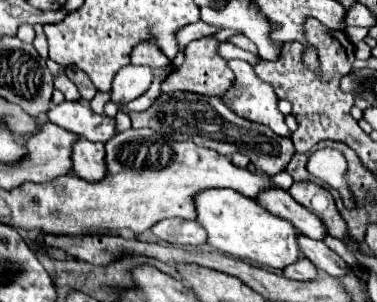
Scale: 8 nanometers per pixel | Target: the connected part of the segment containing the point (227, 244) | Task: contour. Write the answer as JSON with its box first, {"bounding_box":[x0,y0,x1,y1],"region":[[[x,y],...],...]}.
{"bounding_box":[196,188,302,270],"region":[[[230,188],[200,190],[200,194],[196,194],[196,222],[200,222],[206,230],[208,246],[238,260],[252,260],[282,270],[302,256],[296,244],[298,230],[290,222],[270,214],[252,198],[246,198]]]}

